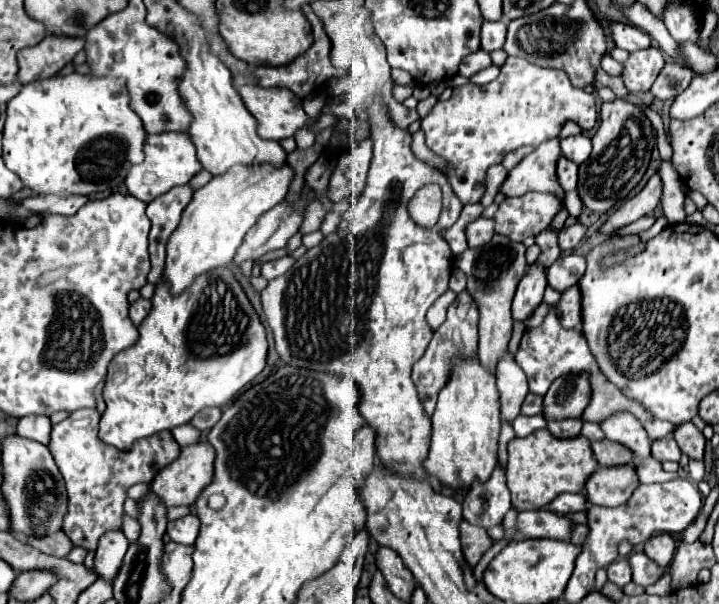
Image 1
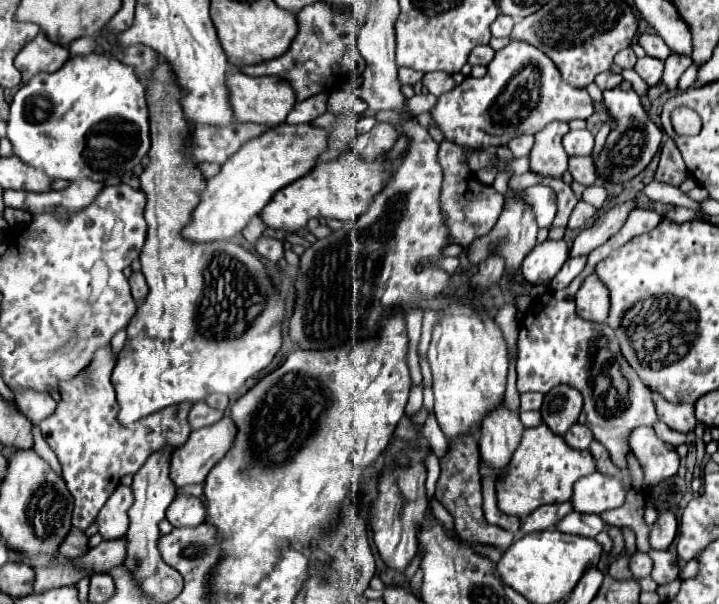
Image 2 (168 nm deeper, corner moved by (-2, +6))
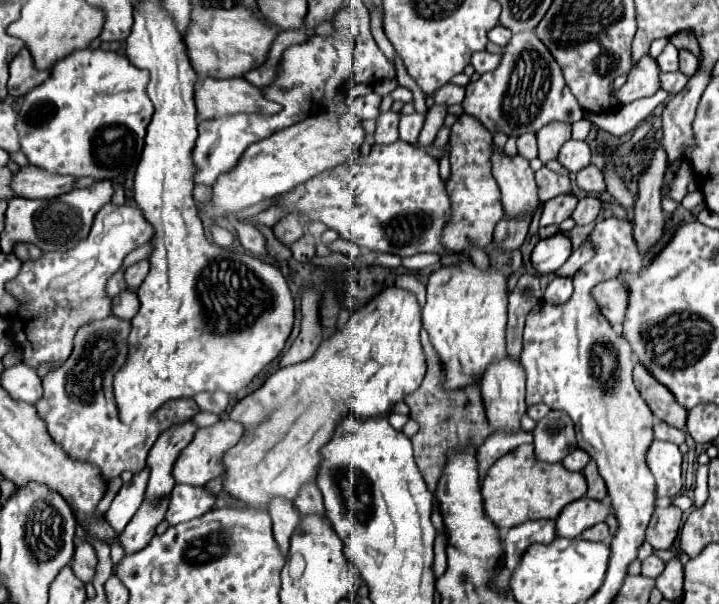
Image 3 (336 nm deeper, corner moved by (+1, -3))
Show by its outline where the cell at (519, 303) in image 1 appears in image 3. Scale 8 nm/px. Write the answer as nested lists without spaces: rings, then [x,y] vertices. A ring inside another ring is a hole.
[[[557,232],[537,242],[531,254],[531,266],[537,274],[549,274],[561,268],[569,256],[571,256],[571,240],[563,232]]]

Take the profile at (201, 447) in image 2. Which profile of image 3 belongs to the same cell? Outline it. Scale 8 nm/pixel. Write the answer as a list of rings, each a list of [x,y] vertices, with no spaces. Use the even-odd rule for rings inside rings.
[[[219,420],[217,424],[209,426],[209,428],[199,428],[193,442],[181,452],[181,456],[177,458],[175,462],[175,468],[173,468],[173,476],[177,480],[177,484],[191,484],[191,486],[203,486],[207,484],[209,480],[217,478],[223,474],[225,466],[221,464],[221,456],[225,456],[225,452],[229,448],[233,448],[243,436],[243,428],[241,424],[237,424],[235,420]]]

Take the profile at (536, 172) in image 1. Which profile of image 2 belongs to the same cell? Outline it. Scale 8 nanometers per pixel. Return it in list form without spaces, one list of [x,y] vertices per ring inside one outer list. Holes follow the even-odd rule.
[[[554,121],[536,135],[536,143],[530,151],[530,171],[562,179],[568,169],[568,155],[562,147],[564,133],[568,133],[568,123]]]

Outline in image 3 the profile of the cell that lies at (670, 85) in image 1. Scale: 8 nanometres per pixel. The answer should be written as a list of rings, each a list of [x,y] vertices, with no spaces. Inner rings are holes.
[[[679,50],[679,62],[681,62],[681,72],[687,76],[693,76],[699,68],[699,60],[689,52],[689,50]]]

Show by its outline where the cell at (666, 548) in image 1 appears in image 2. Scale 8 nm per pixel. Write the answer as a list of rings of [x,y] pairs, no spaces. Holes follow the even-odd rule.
[[[662,511],[650,529],[650,547],[666,551],[672,545],[676,531],[678,531],[678,521],[676,521],[674,513]]]

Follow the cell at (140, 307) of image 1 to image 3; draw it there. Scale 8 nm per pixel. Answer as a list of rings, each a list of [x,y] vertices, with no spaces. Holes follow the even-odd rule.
[[[143,258],[141,262],[137,262],[137,264],[129,266],[129,268],[125,270],[125,280],[127,280],[129,288],[137,290],[137,288],[141,286],[143,278],[147,276],[147,272],[149,272],[149,258]]]

